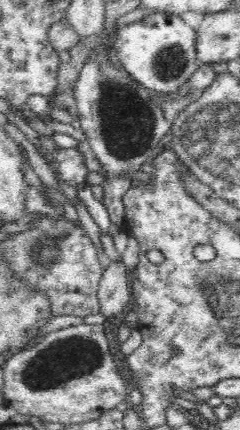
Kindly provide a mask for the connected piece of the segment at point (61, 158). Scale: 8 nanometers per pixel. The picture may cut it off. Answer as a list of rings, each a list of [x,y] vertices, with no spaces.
[[[40,137],[41,145],[51,154],[53,162],[50,163],[50,169],[59,175],[62,181],[66,181],[69,185],[77,188],[77,185],[86,183],[87,167],[85,166],[84,157],[79,149],[67,148],[61,149],[57,147],[52,137]]]

